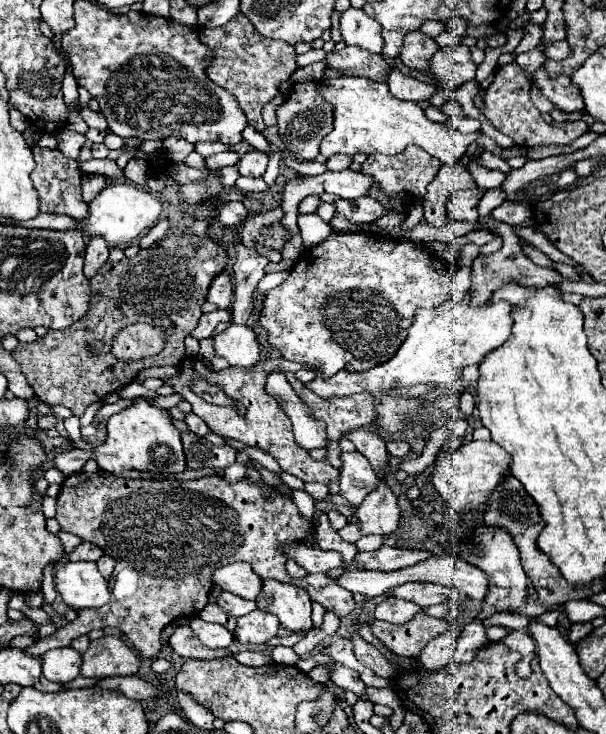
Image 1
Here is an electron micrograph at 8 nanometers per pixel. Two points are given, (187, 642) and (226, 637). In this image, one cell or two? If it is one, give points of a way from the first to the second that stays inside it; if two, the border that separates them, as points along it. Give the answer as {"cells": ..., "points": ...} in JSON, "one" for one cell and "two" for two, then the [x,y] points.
{"cells":"two","points":[[189,623],[192,632],[200,639],[200,642],[202,642],[204,646],[208,646],[208,648],[213,649],[228,649]]}

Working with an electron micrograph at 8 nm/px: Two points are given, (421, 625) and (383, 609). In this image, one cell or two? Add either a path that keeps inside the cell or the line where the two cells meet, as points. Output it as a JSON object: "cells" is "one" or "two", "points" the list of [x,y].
{"cells":"two","points":[[374,619],[394,624],[405,624],[406,622],[413,620],[416,617],[416,614],[419,614],[422,610]]}

